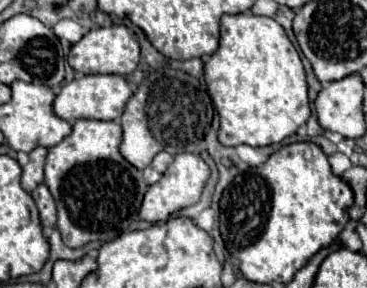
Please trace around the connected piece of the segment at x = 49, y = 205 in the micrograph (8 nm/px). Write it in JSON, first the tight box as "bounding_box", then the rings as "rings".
{"bounding_box":[32,183,56,227],"rings":[[[42,183],[38,185],[34,191],[32,191],[32,199],[36,201],[38,205],[38,211],[40,211],[40,223],[42,227],[54,227],[56,225],[56,203],[48,191],[48,187]]]}

